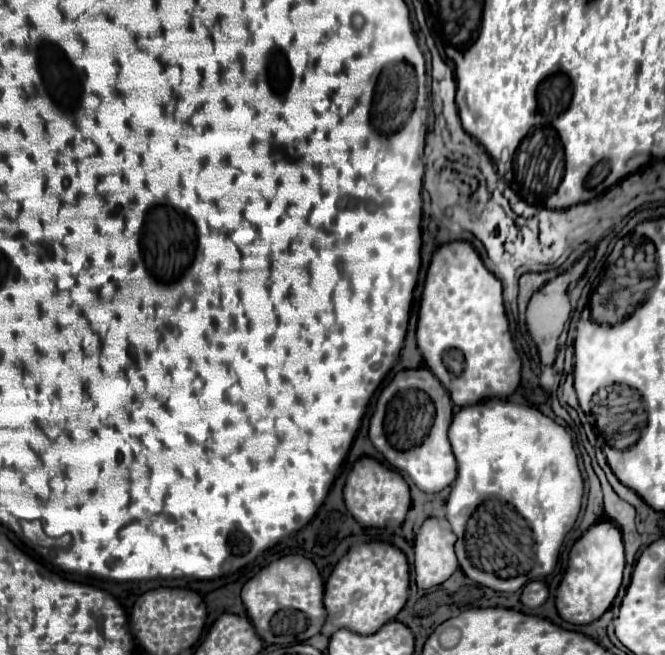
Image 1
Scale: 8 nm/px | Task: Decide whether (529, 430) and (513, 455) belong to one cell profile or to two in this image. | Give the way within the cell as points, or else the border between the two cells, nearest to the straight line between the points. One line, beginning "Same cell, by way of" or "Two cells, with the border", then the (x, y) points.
Same cell, by way of (510, 452)

